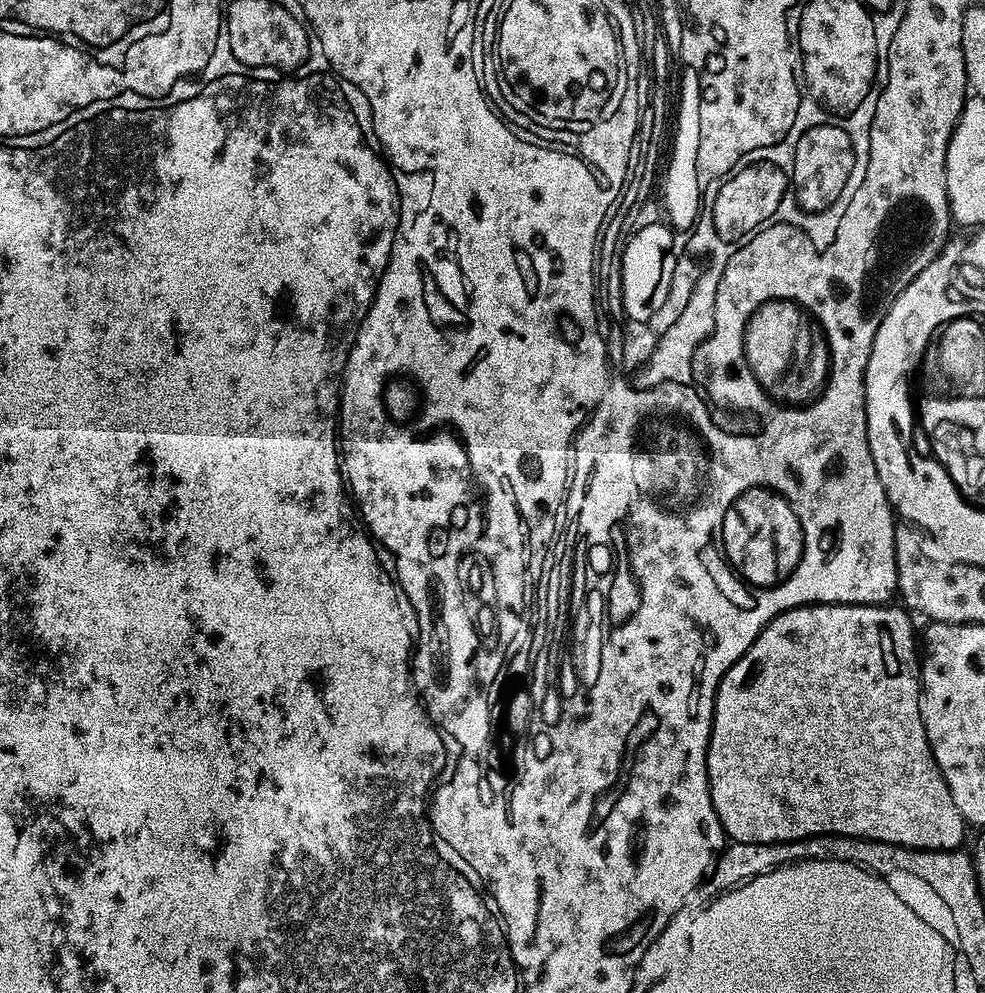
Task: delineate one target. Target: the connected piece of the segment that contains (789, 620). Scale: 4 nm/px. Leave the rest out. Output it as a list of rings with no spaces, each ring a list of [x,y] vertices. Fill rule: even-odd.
[[[822,604],[796,608],[792,612],[783,612],[777,620],[773,620],[765,628],[750,651],[724,675],[724,680],[721,682],[716,695],[716,717],[712,723],[712,741],[708,747],[708,781],[712,787],[712,805],[716,807],[718,818],[724,827],[725,837],[729,841],[737,844],[794,844],[813,838],[847,838],[850,840],[866,840],[874,844],[890,844],[893,848],[913,848],[915,852],[954,852],[963,845],[960,843],[964,840],[966,818],[962,814],[958,814],[946,778],[936,761],[937,753],[932,751],[932,744],[928,740],[928,731],[920,713],[922,656],[918,651],[918,636],[916,640],[916,632],[912,629],[911,618],[913,619],[913,617],[907,611],[904,612],[899,612],[896,606],[853,606],[851,604]]]

